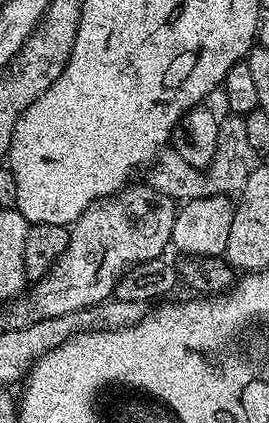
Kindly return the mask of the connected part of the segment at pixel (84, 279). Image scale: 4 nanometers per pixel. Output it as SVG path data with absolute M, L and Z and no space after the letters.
M129 185L112 198L98 201L86 208L71 224L67 247L55 265L35 282L35 287L24 309L30 313L31 320L53 319L66 316L70 312L95 309L101 303L107 303L113 298L116 287L128 275L131 267L145 265L152 260L159 260L164 250L169 250L172 241L172 230L176 220L177 204L168 195L158 193L151 185L135 187Z

